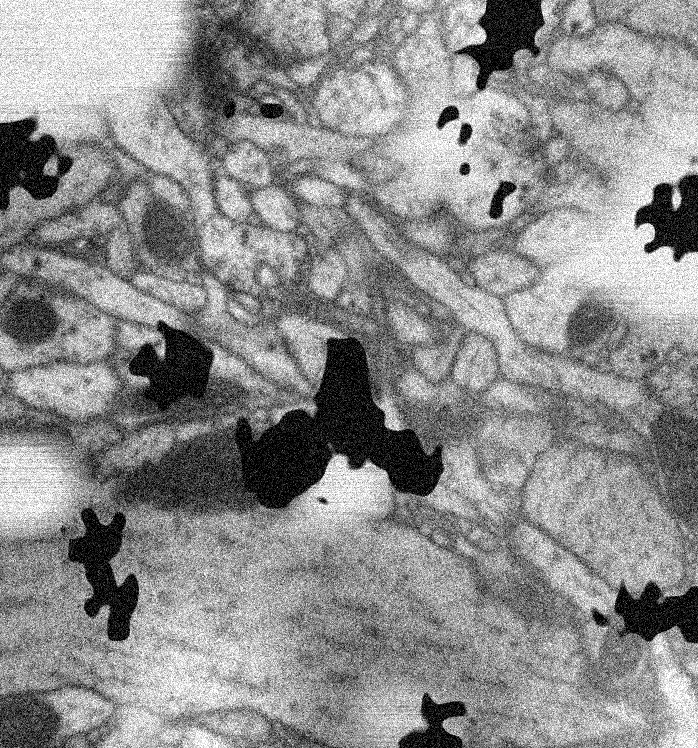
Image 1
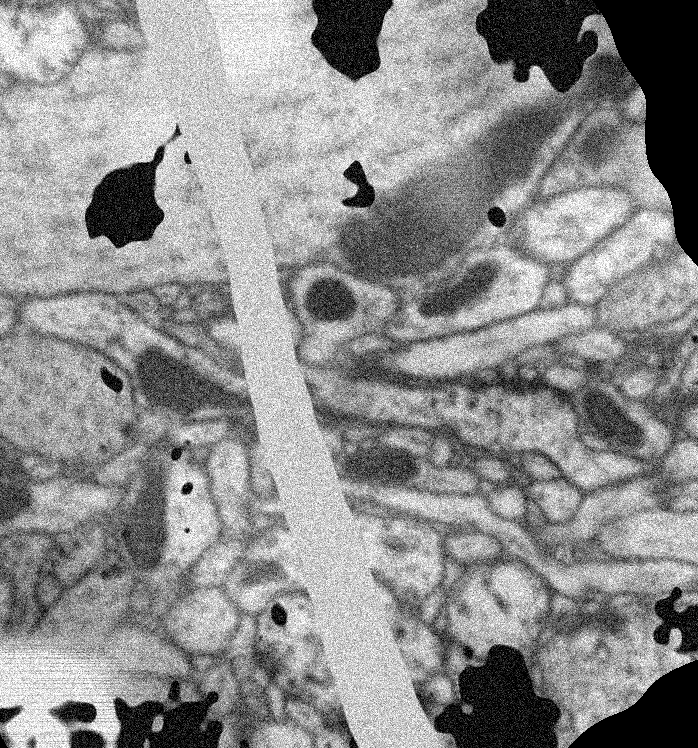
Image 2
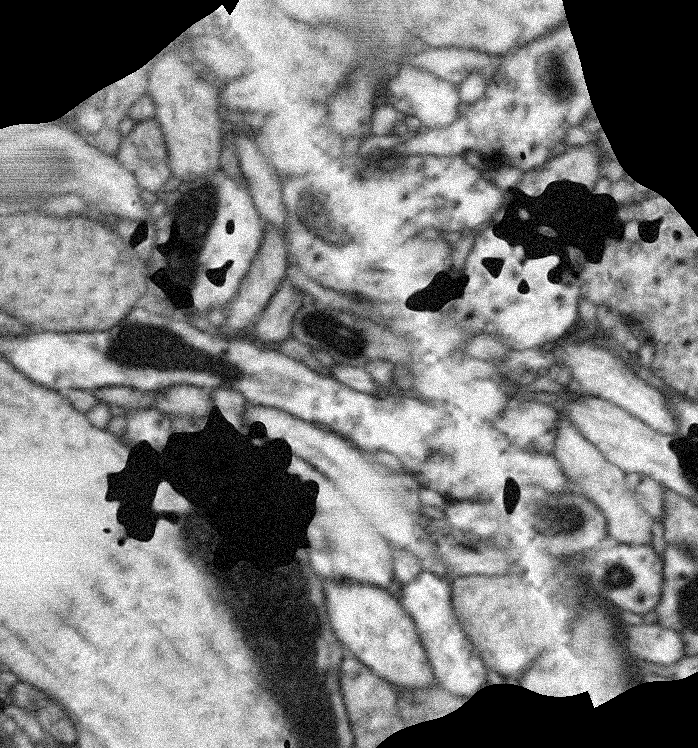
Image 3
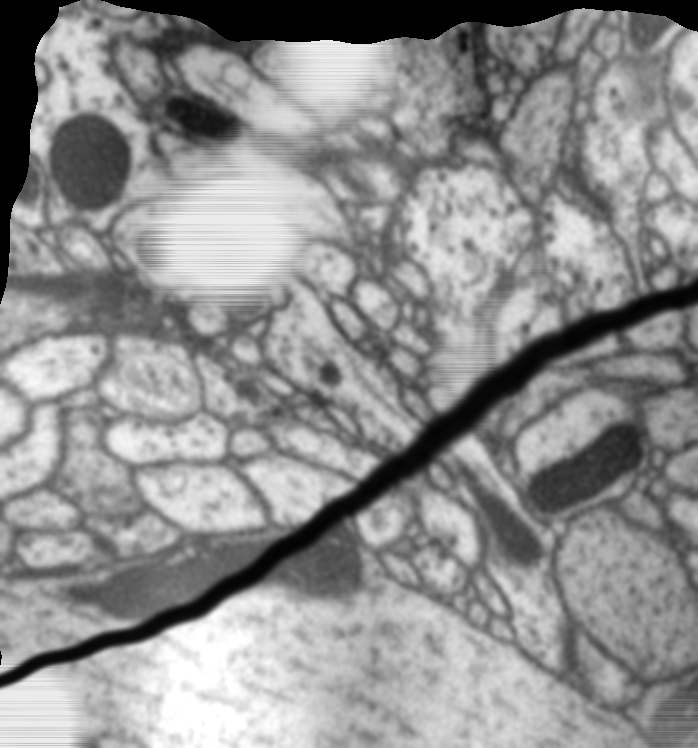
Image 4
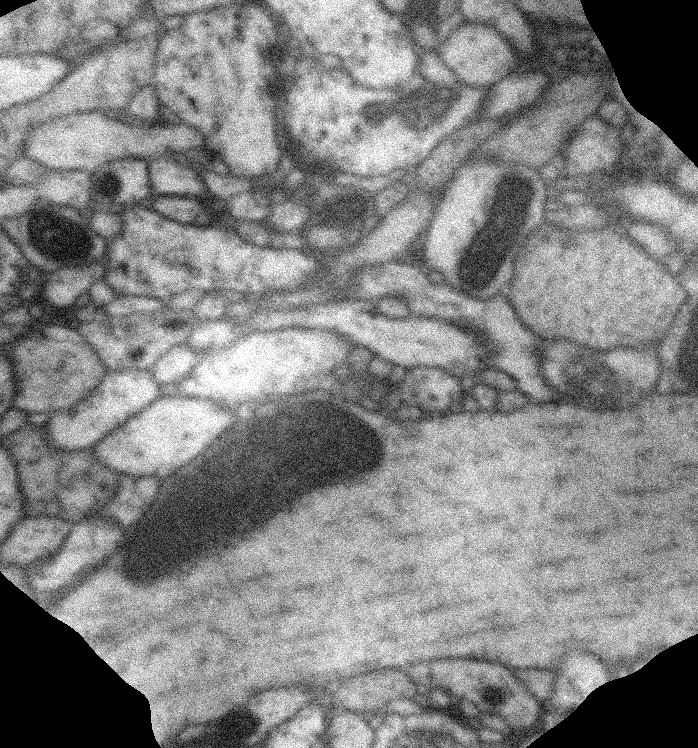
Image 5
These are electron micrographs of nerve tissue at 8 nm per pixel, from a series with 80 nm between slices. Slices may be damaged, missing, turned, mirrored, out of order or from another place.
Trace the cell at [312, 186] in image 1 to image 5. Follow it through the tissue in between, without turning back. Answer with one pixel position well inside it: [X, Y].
[167, 178]

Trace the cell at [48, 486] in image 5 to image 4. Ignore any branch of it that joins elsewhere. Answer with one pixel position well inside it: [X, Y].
[99, 486]

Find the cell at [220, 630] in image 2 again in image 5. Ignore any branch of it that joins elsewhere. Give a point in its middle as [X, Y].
[477, 54]

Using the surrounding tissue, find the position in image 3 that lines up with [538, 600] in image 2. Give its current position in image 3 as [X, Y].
[554, 320]

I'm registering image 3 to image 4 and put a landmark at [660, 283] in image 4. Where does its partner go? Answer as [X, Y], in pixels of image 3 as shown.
[385, 133]

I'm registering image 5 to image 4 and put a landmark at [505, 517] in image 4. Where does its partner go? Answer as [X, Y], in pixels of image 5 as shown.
[460, 307]

